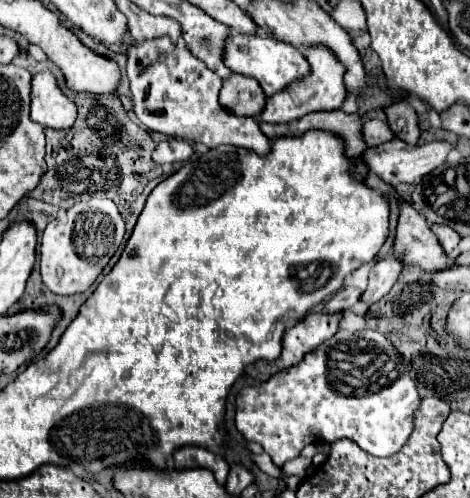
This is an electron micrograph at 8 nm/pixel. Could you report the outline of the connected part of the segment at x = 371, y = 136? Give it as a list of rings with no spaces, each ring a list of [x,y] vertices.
[[[366,119],[364,125],[362,125],[362,139],[364,143],[370,147],[370,145],[380,145],[380,143],[386,143],[394,137],[392,129],[378,121],[378,119]]]

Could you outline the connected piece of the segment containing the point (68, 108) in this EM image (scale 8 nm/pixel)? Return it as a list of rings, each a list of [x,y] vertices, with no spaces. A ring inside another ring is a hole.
[[[50,71],[34,75],[30,107],[30,119],[42,127],[68,129],[76,121],[76,103],[58,89],[56,77]]]

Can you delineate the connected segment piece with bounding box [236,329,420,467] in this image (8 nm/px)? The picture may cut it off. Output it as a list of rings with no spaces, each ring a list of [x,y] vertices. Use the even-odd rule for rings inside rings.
[[[356,331],[356,333],[336,333],[332,339],[324,341],[316,351],[304,355],[304,359],[290,367],[284,369],[276,375],[272,375],[268,381],[264,381],[258,387],[244,387],[238,393],[236,399],[236,429],[248,439],[248,441],[256,441],[264,447],[264,451],[272,457],[274,465],[282,467],[286,461],[296,459],[300,455],[300,451],[310,445],[310,443],[332,443],[336,439],[352,439],[356,441],[364,451],[368,451],[370,455],[376,457],[390,457],[394,453],[400,451],[400,447],[404,447],[404,443],[408,443],[408,437],[412,433],[412,415],[416,411],[420,403],[420,395],[416,391],[414,381],[408,375],[406,363],[402,361],[402,357],[396,353],[396,349],[390,345],[390,341],[378,333],[378,331]],[[352,349],[360,349],[368,355],[374,355],[374,359],[368,363],[372,371],[362,371],[364,375],[364,393],[356,395],[356,387],[354,393],[346,393],[340,391],[340,371],[338,375],[334,375],[336,371],[336,357],[340,357],[340,353],[336,351],[352,351]]]

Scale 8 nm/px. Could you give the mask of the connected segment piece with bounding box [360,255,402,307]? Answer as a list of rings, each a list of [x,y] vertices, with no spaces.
[[[388,255],[388,257],[376,261],[376,265],[372,267],[370,277],[368,277],[368,287],[362,293],[360,301],[366,303],[366,307],[372,307],[372,303],[376,303],[384,295],[388,295],[388,291],[392,289],[392,285],[398,279],[400,269],[402,269],[402,263],[396,255]]]

